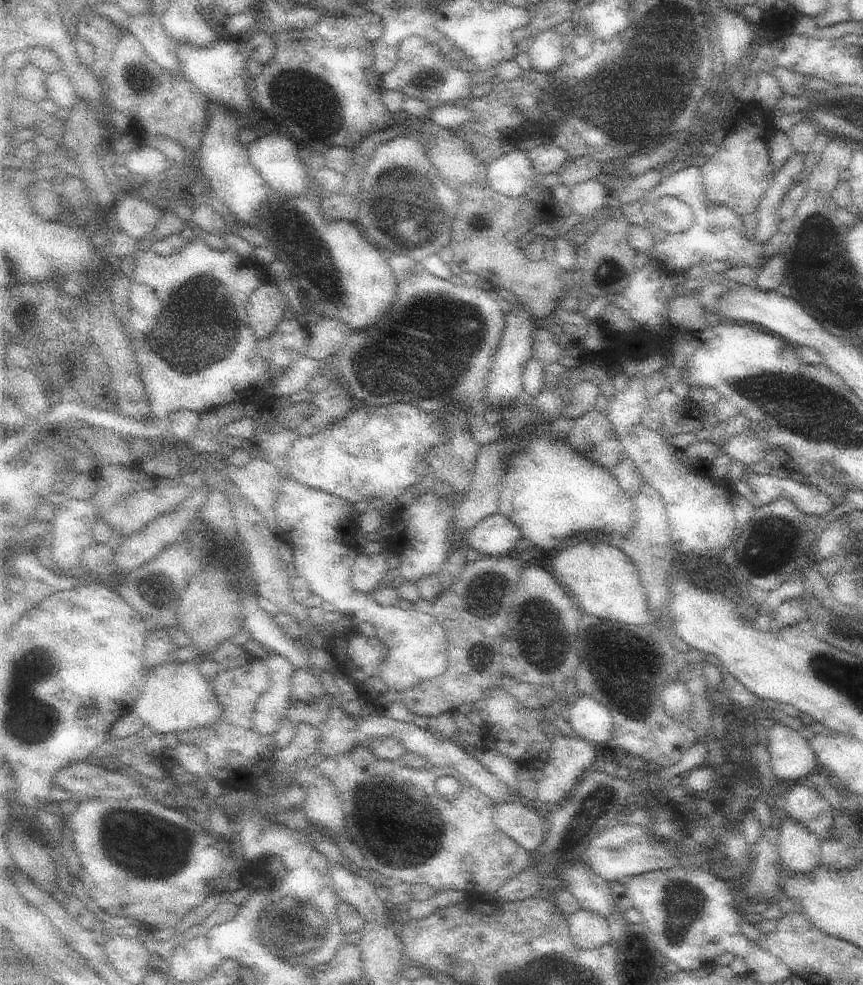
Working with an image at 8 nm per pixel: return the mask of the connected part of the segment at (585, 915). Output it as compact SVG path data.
M579 910L569 917L570 934L584 950L600 948L610 942L610 930L604 916L590 910Z

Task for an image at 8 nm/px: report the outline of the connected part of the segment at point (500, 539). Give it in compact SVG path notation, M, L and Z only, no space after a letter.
M500 512L484 518L470 536L471 547L484 556L509 556L521 542L520 528Z

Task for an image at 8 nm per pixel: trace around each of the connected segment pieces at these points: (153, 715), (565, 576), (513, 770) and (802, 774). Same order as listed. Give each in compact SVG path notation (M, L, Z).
M173 661L146 672L148 680L146 686L136 700L133 711L150 724L153 732L179 732L194 728L200 730L204 726L212 726L222 716L222 706L213 687L213 681L204 677L200 671L198 661Z
M576 538L572 542L563 546L553 565L562 578L560 582L572 588L583 611L628 625L648 626L656 620L656 614L652 614L648 606L648 596L638 570L627 554L600 538Z
M472 748L470 753L474 758L480 761L488 772L492 772L494 776L498 776L502 782L506 782L512 790L517 790L520 786L518 782L518 765L514 760L507 756L502 756L492 749Z
M776 721L762 735L772 756L770 766L773 774L782 785L786 786L786 782L788 785L802 783L802 778L808 778L821 768L809 740L799 731Z

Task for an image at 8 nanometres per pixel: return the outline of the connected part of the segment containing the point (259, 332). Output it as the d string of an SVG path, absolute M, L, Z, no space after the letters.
M272 281L265 282L250 294L246 304L248 322L258 338L265 339L274 334L278 324L284 320L286 306L286 295Z

